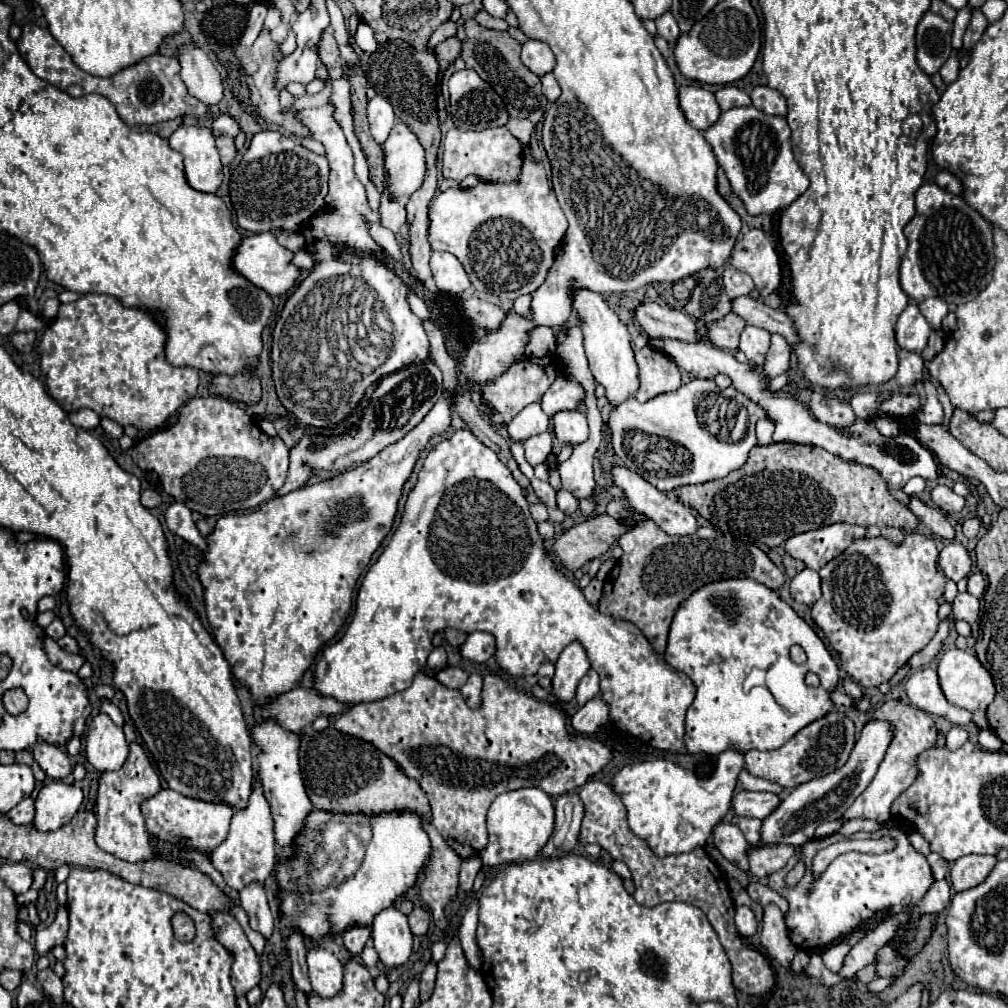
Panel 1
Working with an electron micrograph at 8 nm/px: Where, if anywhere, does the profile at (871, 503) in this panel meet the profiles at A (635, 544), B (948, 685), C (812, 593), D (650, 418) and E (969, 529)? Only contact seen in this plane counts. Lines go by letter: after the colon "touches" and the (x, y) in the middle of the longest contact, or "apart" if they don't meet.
A: touches (729, 534)
B: apart
C: apart
D: touches (723, 476)
E: apart

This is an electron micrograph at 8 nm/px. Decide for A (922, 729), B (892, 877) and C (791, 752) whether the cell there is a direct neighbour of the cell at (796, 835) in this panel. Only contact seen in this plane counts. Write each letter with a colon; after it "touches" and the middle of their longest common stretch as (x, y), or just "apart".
A: touches (878, 765)
B: touches (806, 841)
C: touches (827, 772)

